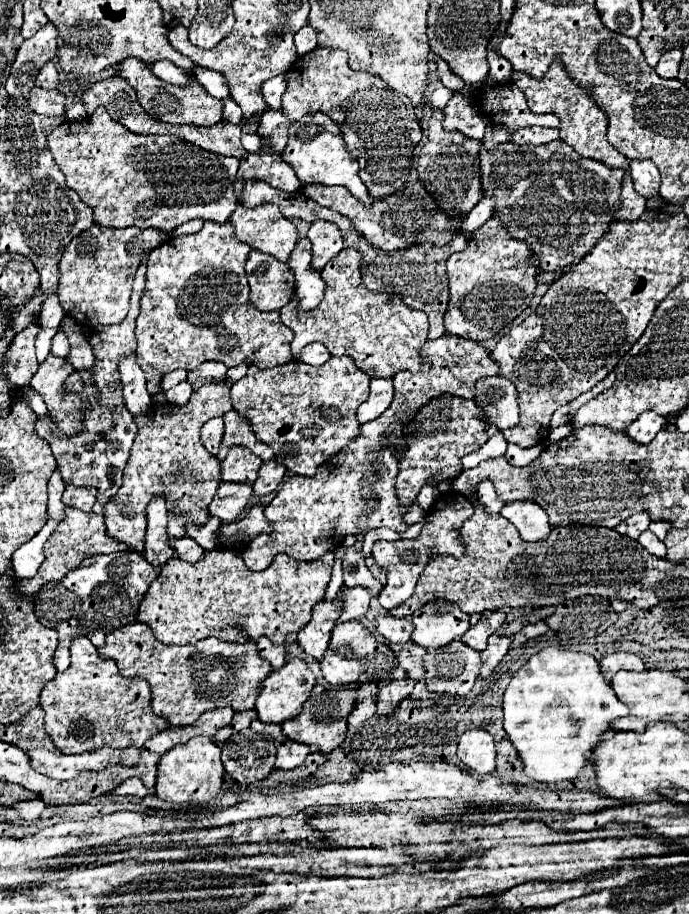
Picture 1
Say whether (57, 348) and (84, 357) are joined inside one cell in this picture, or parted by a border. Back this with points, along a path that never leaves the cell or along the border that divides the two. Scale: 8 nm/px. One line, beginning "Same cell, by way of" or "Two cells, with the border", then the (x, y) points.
Two cells, with the border (62, 325), (63, 329), (65, 329), (66, 331), (70, 345), (70, 353), (67, 355), (66, 359)

